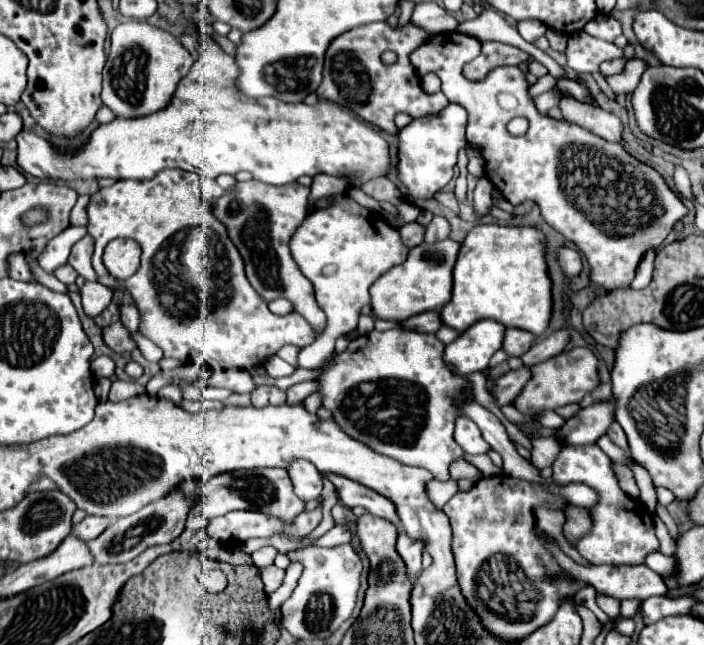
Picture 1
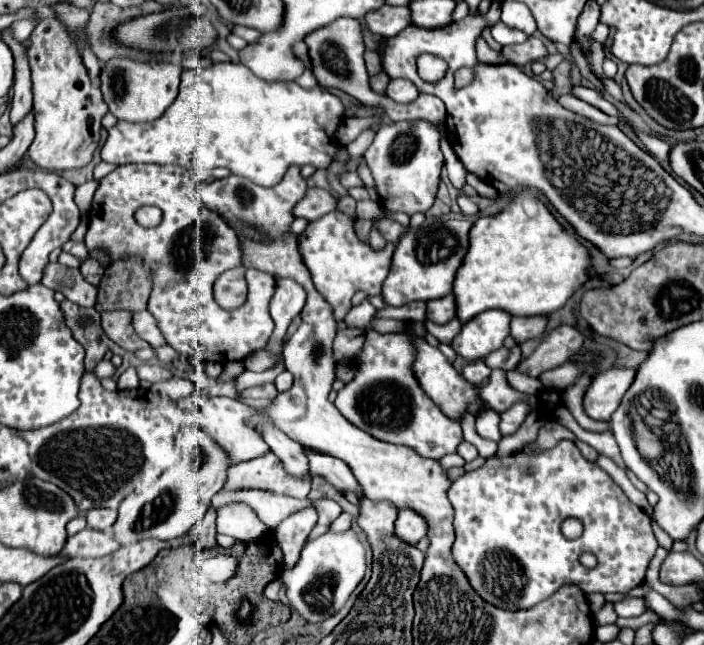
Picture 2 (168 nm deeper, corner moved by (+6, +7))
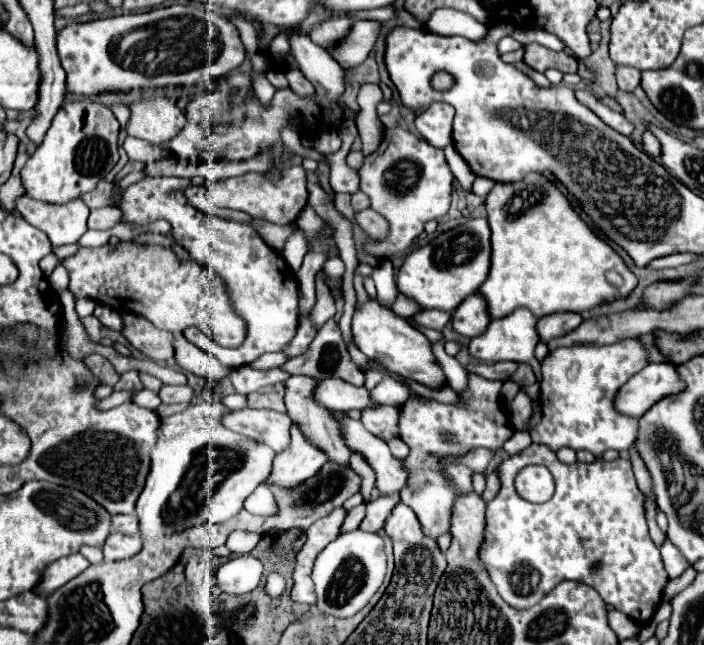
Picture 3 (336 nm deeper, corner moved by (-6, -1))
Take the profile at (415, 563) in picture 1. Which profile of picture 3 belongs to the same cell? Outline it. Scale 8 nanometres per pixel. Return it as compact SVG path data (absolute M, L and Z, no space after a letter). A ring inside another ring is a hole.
M476 373L468 377L468 391L462 395L464 407L442 405L438 401L416 401L408 399L402 405L400 417L400 439L410 447L410 455L404 459L410 479L406 489L402 489L400 499L418 517L424 535L438 539L450 531L450 507L458 493L472 491L472 471L464 465L440 465L438 459L444 455L464 455L472 447L486 447L498 451L502 443L512 437L512 427L508 421L508 411L500 399L500 381L484 379ZM442 433L452 433L452 443L442 439Z

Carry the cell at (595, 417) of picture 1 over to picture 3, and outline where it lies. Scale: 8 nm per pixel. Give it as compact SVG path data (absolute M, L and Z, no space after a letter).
M650 363L630 377L614 397L614 409L628 417L642 417L652 403L670 393L680 393L682 381L670 363Z

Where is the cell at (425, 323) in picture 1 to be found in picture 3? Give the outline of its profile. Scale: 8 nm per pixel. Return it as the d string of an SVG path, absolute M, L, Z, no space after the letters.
M472 293L452 313L452 327L464 337L476 337L484 333L488 323L490 317L484 309L484 301L480 301L480 293Z

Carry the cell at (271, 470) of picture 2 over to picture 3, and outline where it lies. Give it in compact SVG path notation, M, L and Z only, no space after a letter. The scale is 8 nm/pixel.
M292 425L292 445L274 457L272 473L266 479L266 485L296 489L304 481L320 473L324 463L324 453L312 449L312 445L304 441L300 429Z

